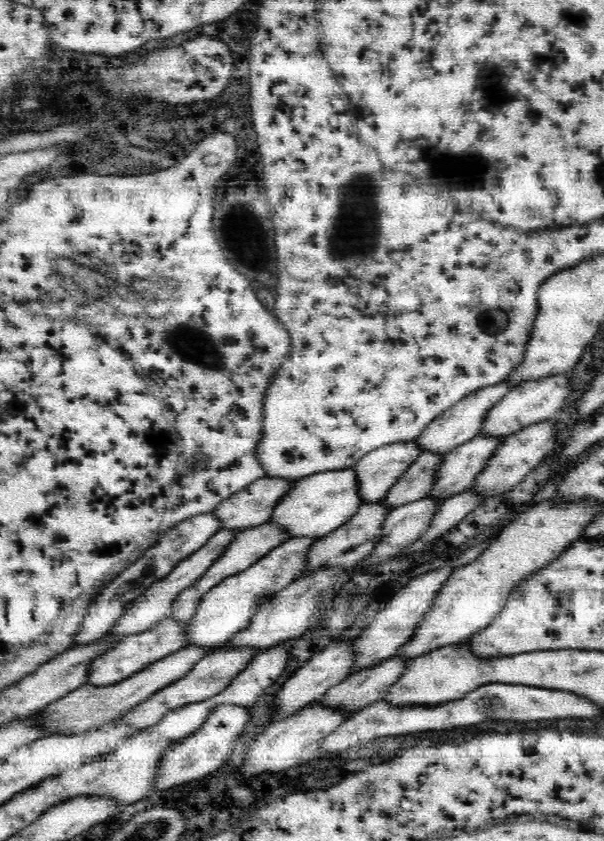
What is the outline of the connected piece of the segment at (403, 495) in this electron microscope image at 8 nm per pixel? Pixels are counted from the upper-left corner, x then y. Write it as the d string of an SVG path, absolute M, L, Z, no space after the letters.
M422 451L381 501L393 509L427 496L436 484L437 468L443 456L444 454Z

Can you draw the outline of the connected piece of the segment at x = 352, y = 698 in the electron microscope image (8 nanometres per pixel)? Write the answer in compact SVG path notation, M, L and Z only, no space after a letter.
M394 656L370 668L350 673L342 682L329 688L319 699L319 704L354 715L368 704L380 700L400 678L407 664L408 660Z

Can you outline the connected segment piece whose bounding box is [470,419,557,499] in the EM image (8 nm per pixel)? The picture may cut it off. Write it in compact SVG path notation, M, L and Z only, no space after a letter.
M552 419L542 420L542 422L534 422L528 428L518 430L514 436L508 436L502 440L502 444L497 446L489 462L478 473L476 482L470 487L484 499L500 496L512 490L513 486L523 482L524 478L544 460L546 454L552 456L556 430L557 426Z

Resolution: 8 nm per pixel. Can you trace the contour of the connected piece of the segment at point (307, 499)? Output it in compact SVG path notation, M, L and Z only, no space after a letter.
M355 469L318 472L298 479L280 499L269 522L289 532L291 538L323 537L340 528L362 505Z

